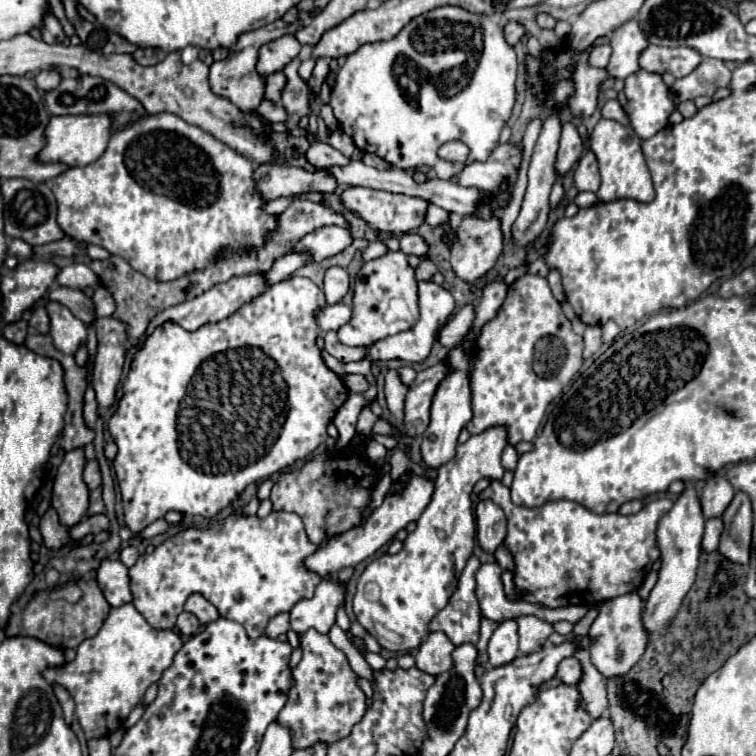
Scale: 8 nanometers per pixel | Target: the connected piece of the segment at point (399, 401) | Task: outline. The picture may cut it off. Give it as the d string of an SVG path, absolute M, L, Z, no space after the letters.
M389 371L385 375L385 397L387 397L387 405L389 405L389 411L397 429L401 429L401 407L403 407L405 391L407 387L397 379L395 371Z

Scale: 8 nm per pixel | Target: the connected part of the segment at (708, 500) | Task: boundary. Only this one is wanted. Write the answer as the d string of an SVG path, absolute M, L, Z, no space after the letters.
M713 475L701 491L701 507L705 519L721 517L733 497L735 489L731 487L731 483L723 475Z

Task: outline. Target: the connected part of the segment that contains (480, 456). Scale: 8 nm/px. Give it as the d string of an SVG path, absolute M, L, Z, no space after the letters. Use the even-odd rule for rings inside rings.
M493 427L481 435L469 437L467 443L457 445L457 455L437 469L435 493L417 529L407 535L403 549L397 555L383 555L367 565L357 581L357 593L353 597L353 611L357 621L373 635L379 645L393 653L405 653L419 649L429 633L433 617L449 603L457 589L457 573L453 557L471 557L475 547L475 517L471 507L471 493L483 477L503 477L501 451L507 445L505 427ZM375 623L385 625L389 631L405 637L403 643L389 643L379 637Z

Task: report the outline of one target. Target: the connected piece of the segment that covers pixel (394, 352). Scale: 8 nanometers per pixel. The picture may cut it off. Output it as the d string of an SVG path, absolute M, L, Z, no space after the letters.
M419 281L419 311L421 311L419 321L409 331L405 331L405 333L387 337L385 341L379 341L379 343L373 343L365 357L371 363L393 361L393 359L401 359L401 361L409 361L409 363L425 361L429 357L435 341L437 341L435 339L437 329L447 323L447 319L451 317L453 309L455 309L455 301L453 301L453 295L447 289L443 289L441 285L437 285L433 281Z

